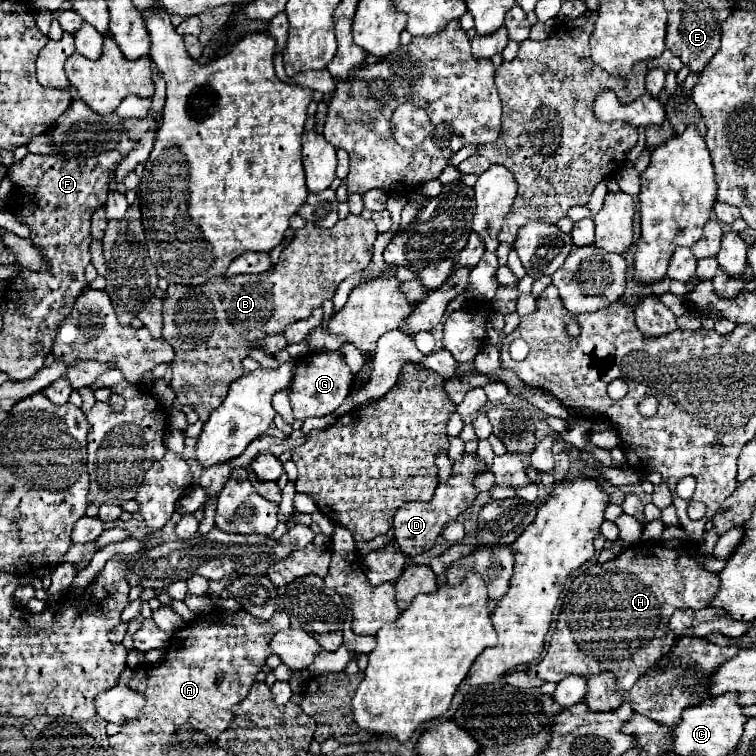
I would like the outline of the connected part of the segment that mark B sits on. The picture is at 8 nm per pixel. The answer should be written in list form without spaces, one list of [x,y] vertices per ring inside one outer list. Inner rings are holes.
[[[350,214],[344,220],[338,220],[336,226],[328,230],[320,230],[314,226],[304,226],[304,230],[296,232],[292,242],[282,250],[280,262],[262,274],[248,276],[232,276],[224,280],[224,276],[216,276],[202,286],[182,286],[170,284],[168,296],[164,300],[164,328],[162,338],[176,350],[176,358],[172,362],[174,378],[170,382],[176,392],[178,404],[192,404],[198,412],[200,420],[206,422],[212,410],[224,402],[224,394],[228,386],[244,374],[242,360],[248,356],[252,342],[256,342],[262,334],[280,334],[290,322],[308,318],[314,308],[322,306],[324,300],[330,300],[342,280],[352,276],[354,272],[364,270],[372,260],[372,244],[378,236],[376,224],[372,220],[364,220],[362,216]]]

